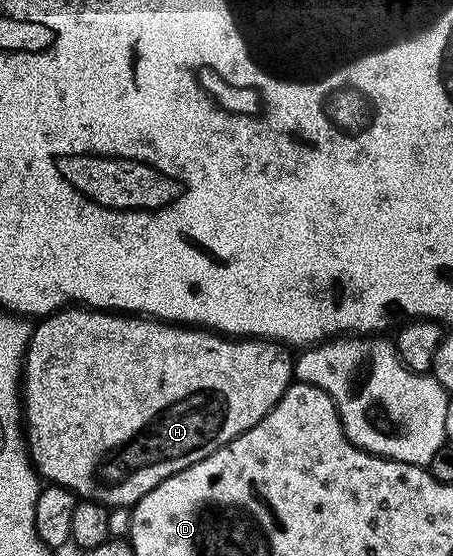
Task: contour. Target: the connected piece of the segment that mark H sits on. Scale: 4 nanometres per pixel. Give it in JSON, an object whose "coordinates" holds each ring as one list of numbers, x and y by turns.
{"coordinates":[[66,307,58,309,56,313,50,313,48,317,42,317,32,326,29,334,29,346,25,349,25,364,22,370,22,398,23,398,23,436,26,440,27,452,33,462,33,468,46,481,55,485,61,485,65,489,69,489,78,498,86,501,99,501,106,507,114,507,113,505,126,505,132,507,136,505,139,499,143,499,143,495,147,495,159,483,163,483,163,479,167,479,171,475,183,471,189,465,198,462,207,455,211,455,219,447,227,444,231,439,235,439,241,433,246,433,251,427,255,427,255,423,259,423,271,411,271,407,275,407,275,403,279,403,279,399,285,394,285,390,289,388,295,377,295,361,284,344,278,343,273,339,233,339,237,341,227,341,220,334,211,332,206,329,198,329,195,327,178,326,168,322,160,322,154,318,146,318,139,315,126,315,123,313,114,313,112,311,102,311,100,309,90,309,88,307]]}

